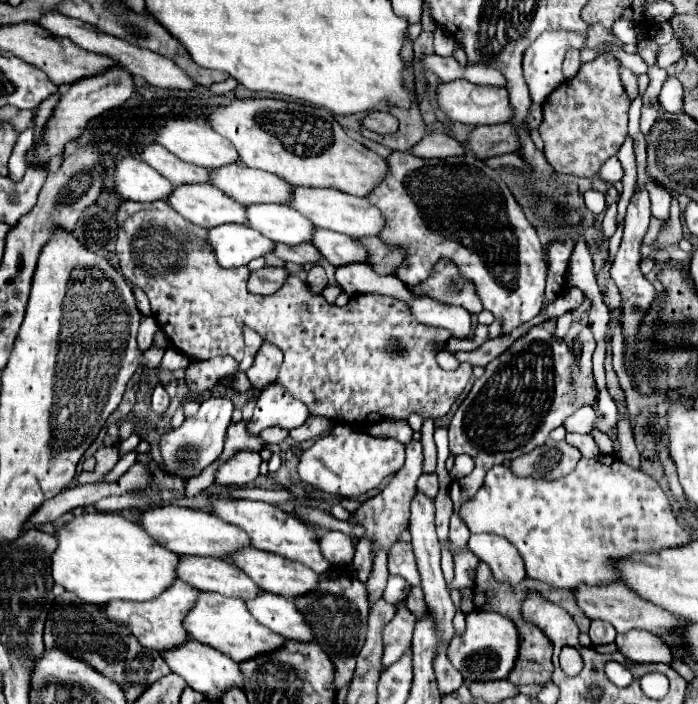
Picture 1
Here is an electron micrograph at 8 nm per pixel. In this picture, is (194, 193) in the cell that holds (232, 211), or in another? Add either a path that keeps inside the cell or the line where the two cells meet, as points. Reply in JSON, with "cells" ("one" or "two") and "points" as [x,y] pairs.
{"cells":"one","points":[[230,207]]}

